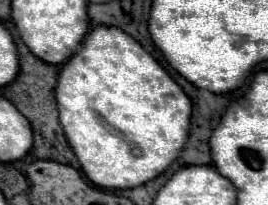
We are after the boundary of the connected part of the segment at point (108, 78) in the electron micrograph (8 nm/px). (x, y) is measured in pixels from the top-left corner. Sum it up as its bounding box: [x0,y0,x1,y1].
[55,25,191,189]

